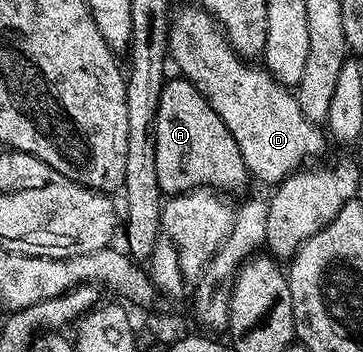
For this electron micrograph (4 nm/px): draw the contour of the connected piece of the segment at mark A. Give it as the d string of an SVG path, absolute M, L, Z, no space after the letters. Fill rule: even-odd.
M166 79L157 106L157 120L153 123L155 174L162 193L180 194L206 186L226 190L250 183L243 154L239 154L239 146L235 146L235 138L231 138L231 130L223 126L223 118L211 110L207 98L199 94L190 80L176 79Z

